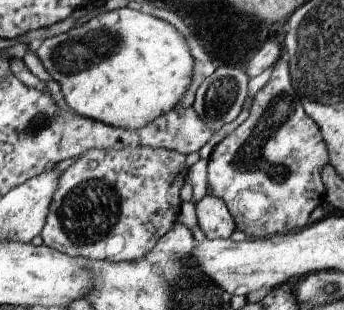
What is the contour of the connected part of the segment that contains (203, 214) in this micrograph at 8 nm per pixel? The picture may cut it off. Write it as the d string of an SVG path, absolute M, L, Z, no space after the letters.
M204 196L195 204L197 225L208 239L226 239L236 230L227 204L216 196Z

